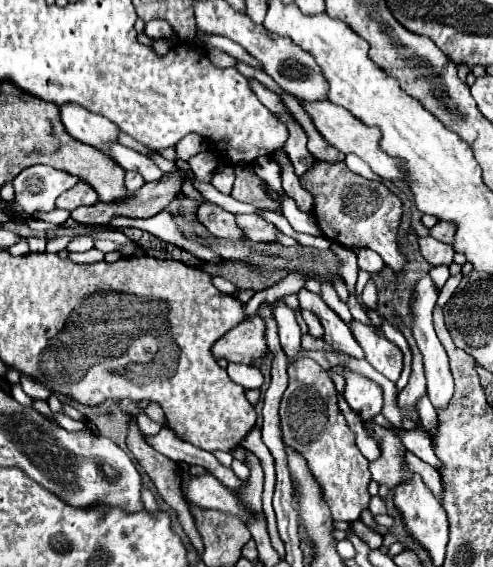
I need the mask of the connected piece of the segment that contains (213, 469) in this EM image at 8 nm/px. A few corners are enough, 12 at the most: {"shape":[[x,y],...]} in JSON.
{"shape":[[168,426],[146,438],[178,464],[206,468],[230,490],[246,484],[212,452],[190,446]]}

